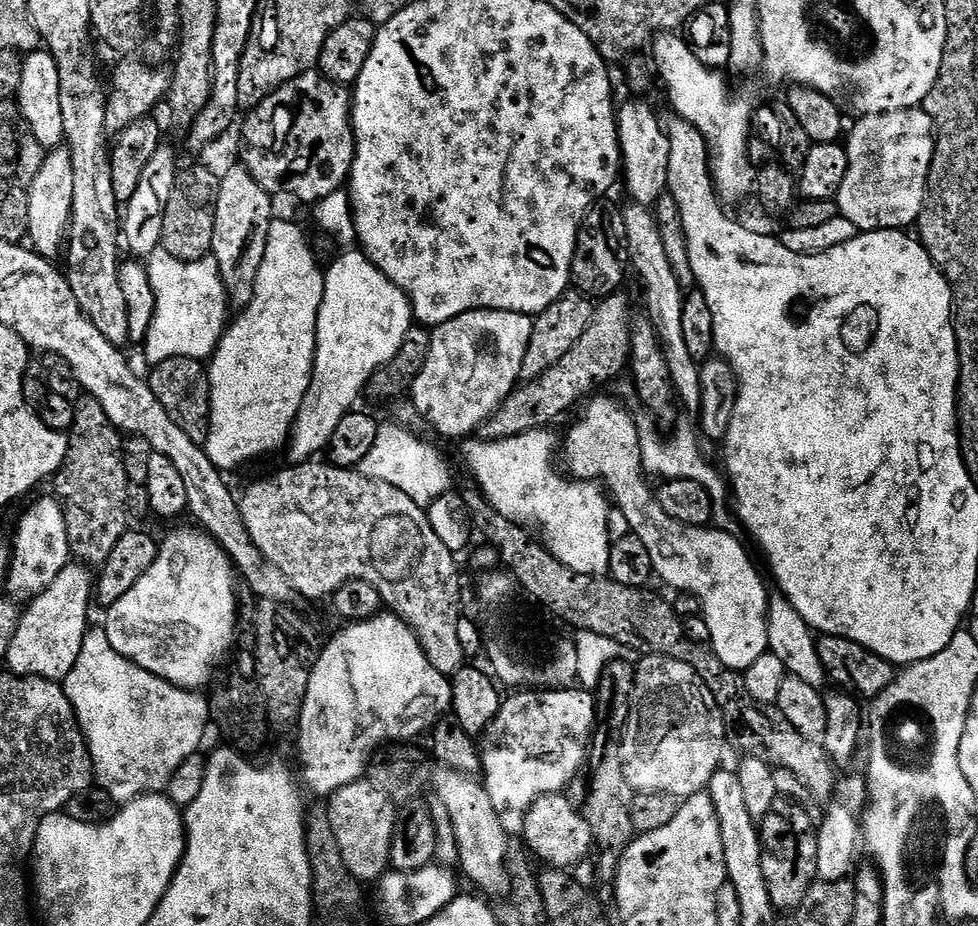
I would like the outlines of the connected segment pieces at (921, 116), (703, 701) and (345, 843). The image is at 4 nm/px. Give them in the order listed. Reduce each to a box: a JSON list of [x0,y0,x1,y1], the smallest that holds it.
[[836,107,936,232],[626,654,726,798],[326,778,398,882]]

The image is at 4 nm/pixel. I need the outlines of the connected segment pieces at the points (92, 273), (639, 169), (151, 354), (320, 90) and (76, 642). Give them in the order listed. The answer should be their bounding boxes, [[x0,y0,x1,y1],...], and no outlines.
[[66,232,129,346],[618,98,670,206],[142,246,226,365],[246,70,356,206],[7,562,94,682]]

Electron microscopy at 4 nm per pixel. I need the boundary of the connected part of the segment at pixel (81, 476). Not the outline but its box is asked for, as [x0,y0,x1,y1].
[53,395,131,566]

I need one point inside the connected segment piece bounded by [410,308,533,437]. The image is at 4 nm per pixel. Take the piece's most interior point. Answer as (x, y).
(458, 411)

